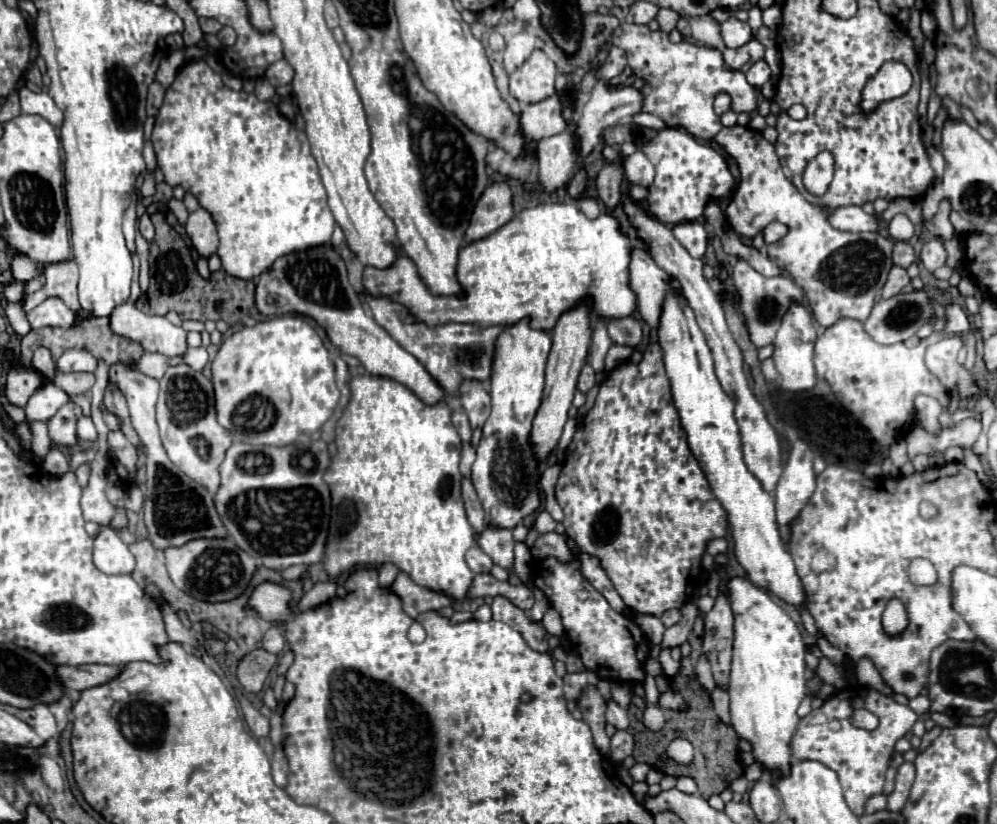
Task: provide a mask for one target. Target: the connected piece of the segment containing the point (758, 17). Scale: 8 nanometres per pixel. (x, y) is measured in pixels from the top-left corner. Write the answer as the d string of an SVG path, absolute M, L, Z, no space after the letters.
M754 5L748 12L748 24L750 25L753 35L756 35L759 28L763 25L762 23L762 10Z

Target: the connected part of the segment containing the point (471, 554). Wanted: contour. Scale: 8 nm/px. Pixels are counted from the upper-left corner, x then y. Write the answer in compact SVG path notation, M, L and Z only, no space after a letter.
M474 545L474 547L470 547L468 549L468 553L466 553L466 563L468 563L468 567L474 571L474 573L490 573L490 569L492 569L492 559L478 547L478 545Z

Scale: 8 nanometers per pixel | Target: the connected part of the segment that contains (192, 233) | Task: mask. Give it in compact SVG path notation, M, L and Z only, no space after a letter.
M198 209L198 211L190 213L188 223L186 223L186 233L192 239L192 245L198 251L198 255L208 259L210 255L216 253L218 233L216 233L216 225L208 211Z

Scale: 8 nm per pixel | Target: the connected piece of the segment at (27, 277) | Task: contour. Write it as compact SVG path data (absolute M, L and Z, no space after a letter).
M16 253L16 255L12 255L10 271L12 271L14 279L18 279L20 283L28 283L40 275L40 265L36 261L32 261L28 255Z

